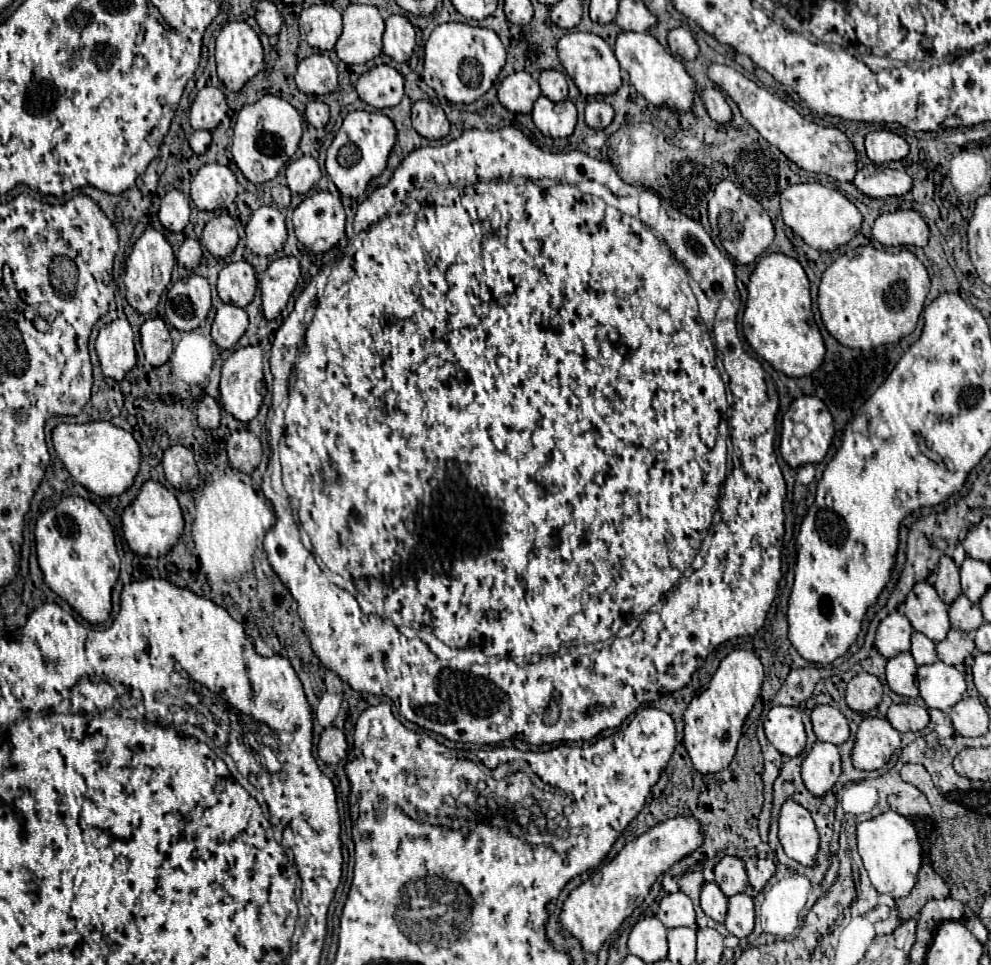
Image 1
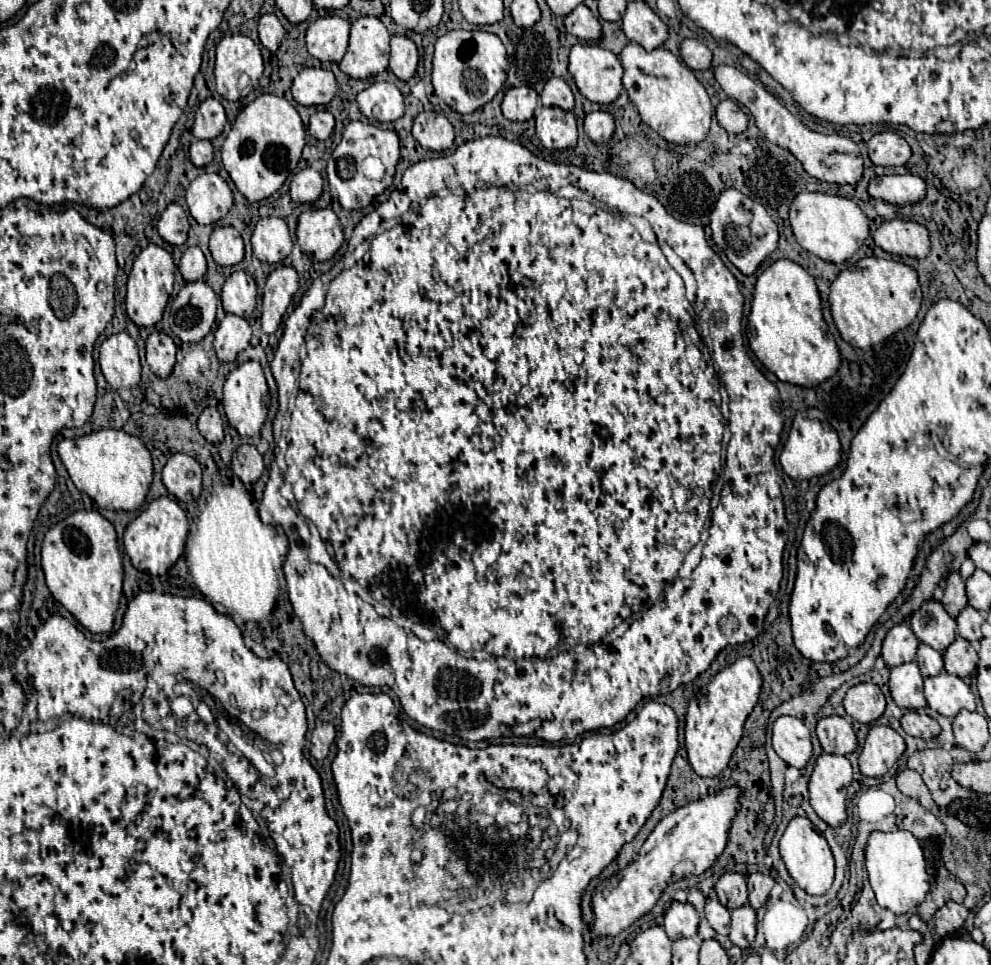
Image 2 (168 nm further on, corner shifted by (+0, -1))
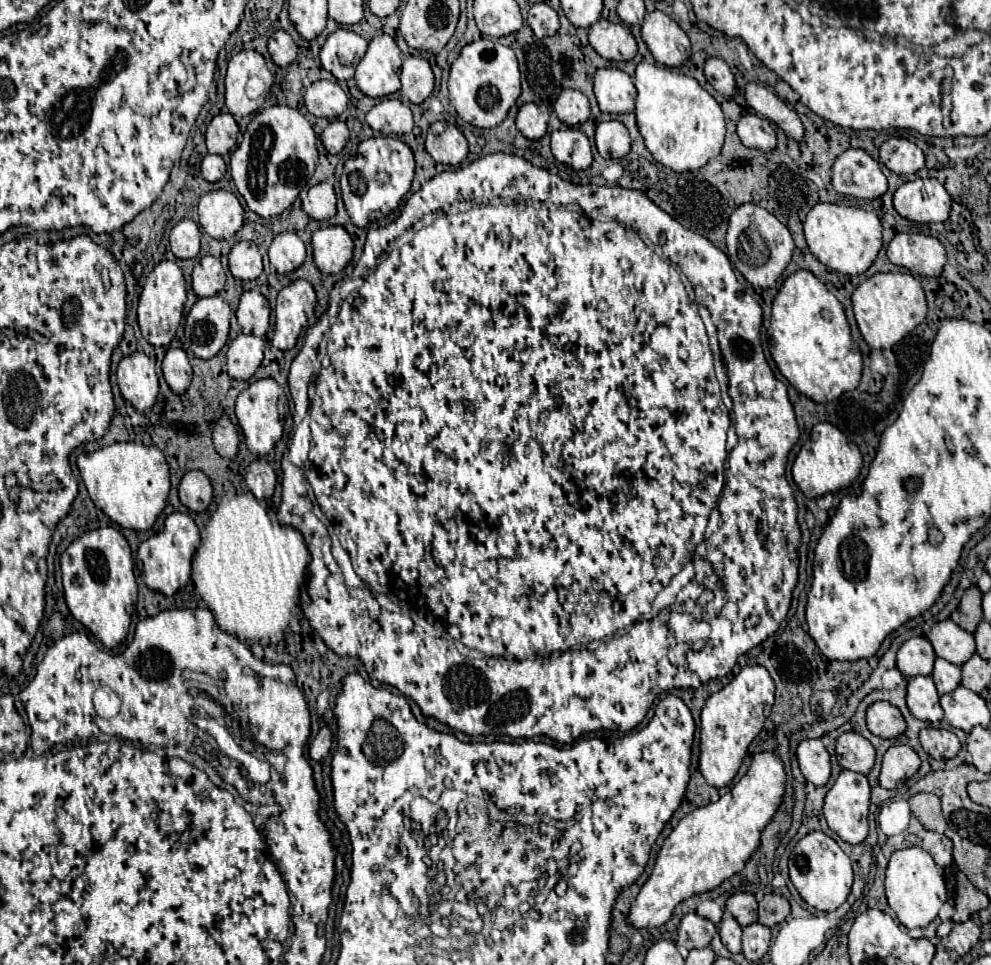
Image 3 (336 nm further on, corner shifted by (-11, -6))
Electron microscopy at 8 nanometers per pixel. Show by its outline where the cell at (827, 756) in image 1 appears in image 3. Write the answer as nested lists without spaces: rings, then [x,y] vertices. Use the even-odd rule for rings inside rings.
[[[842,769],[832,789],[826,793],[824,799],[824,817],[828,827],[840,835],[840,839],[848,843],[862,843],[868,835],[868,807],[870,807],[870,785],[866,775]]]

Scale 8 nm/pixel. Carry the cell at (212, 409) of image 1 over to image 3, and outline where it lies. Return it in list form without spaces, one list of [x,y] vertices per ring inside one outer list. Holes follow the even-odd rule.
[[[226,415],[220,417],[220,421],[216,423],[214,433],[212,433],[212,441],[214,441],[216,451],[218,451],[222,457],[230,457],[230,459],[232,459],[232,457],[238,453],[240,435],[238,435],[236,425],[234,425]]]

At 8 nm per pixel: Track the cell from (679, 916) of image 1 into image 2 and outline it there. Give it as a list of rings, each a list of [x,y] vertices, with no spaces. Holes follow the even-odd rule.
[[[673,902],[665,912],[663,928],[671,940],[689,938],[697,934],[697,926],[699,926],[699,914],[691,904]]]

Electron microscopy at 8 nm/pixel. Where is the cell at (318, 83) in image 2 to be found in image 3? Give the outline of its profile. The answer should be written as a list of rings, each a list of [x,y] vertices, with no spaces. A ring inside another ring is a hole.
[[[316,81],[312,83],[306,93],[304,93],[304,103],[306,109],[314,115],[314,117],[338,117],[346,105],[348,105],[348,97],[342,91],[342,87],[336,81]]]

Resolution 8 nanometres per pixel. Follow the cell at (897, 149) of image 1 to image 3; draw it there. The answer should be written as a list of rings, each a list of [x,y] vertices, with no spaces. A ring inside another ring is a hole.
[[[890,137],[880,147],[880,163],[898,175],[910,175],[924,167],[924,153],[908,139]]]

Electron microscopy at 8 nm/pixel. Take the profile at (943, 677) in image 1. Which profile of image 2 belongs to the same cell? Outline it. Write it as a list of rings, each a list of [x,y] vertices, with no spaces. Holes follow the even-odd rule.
[[[939,674],[925,678],[925,698],[931,710],[955,718],[961,710],[975,710],[975,696],[971,688],[953,674]]]

